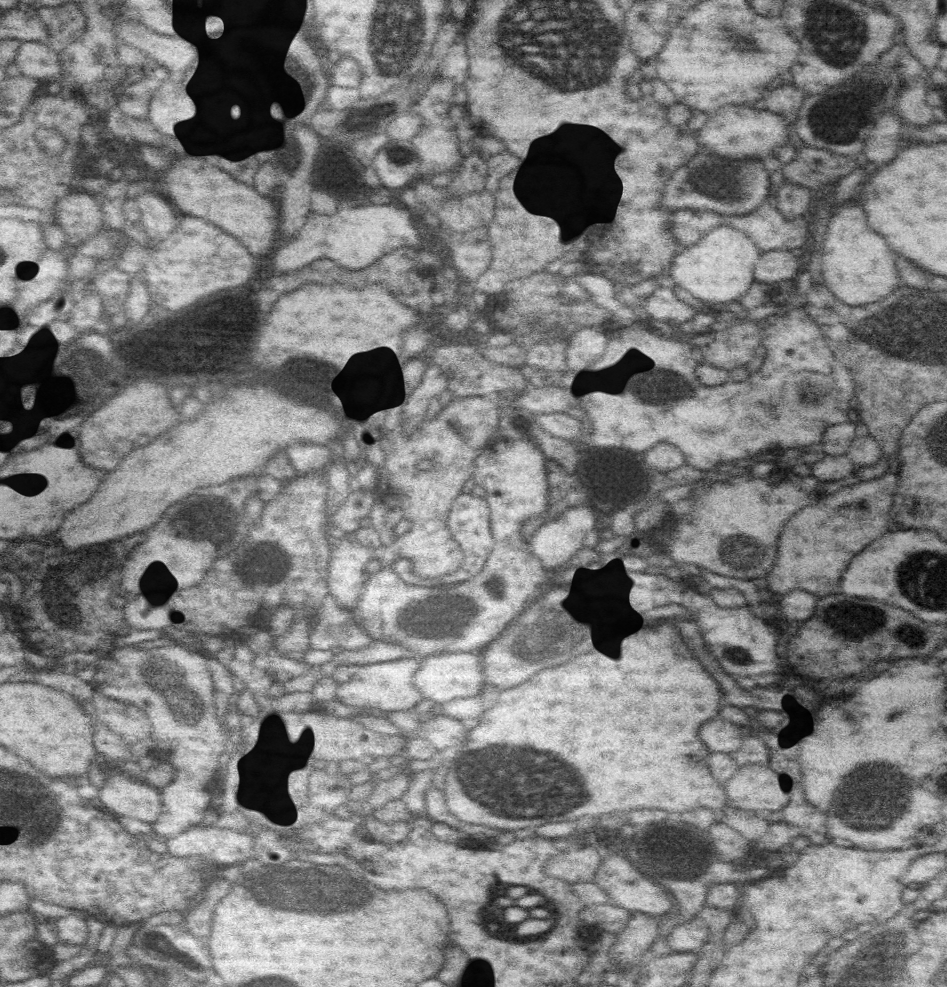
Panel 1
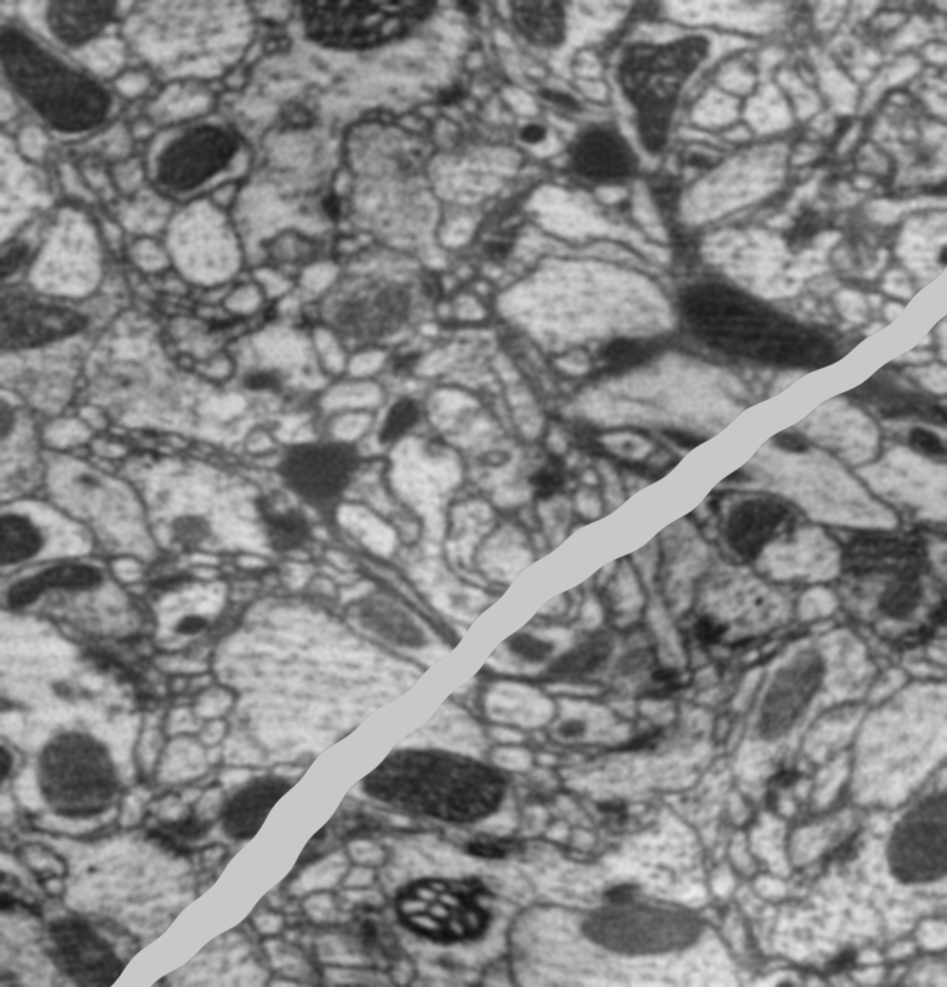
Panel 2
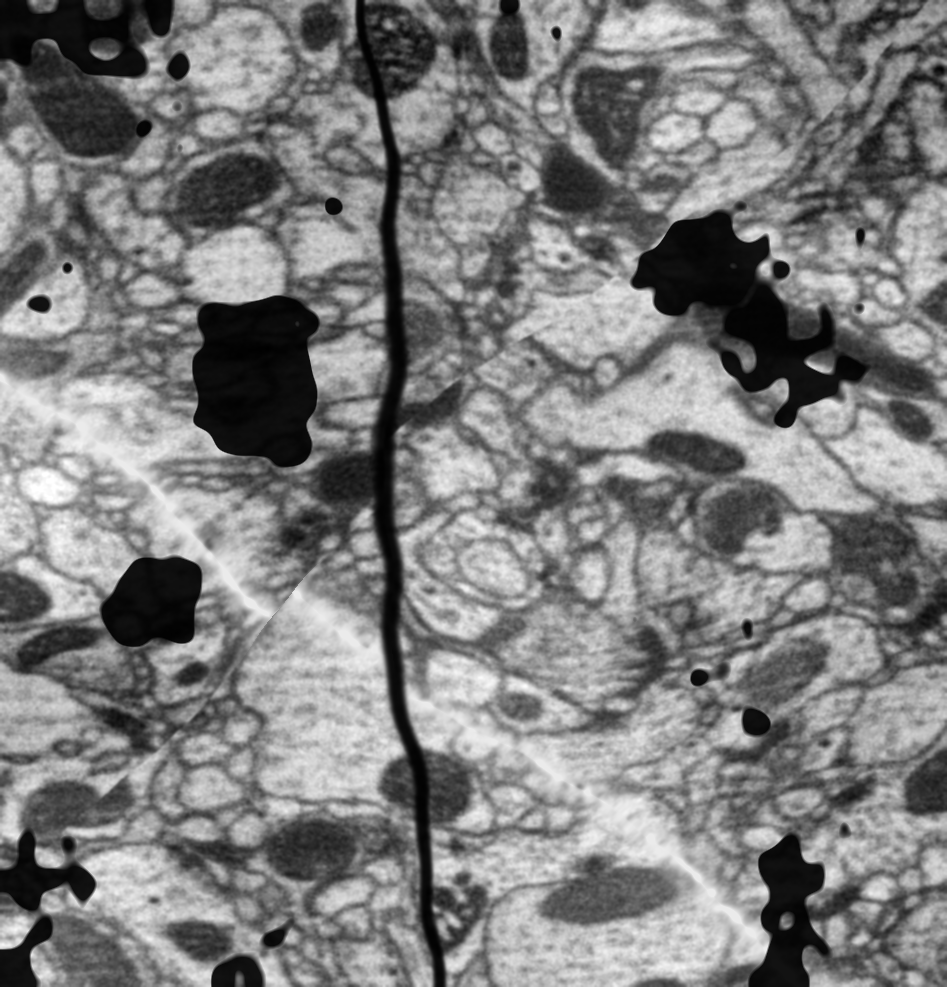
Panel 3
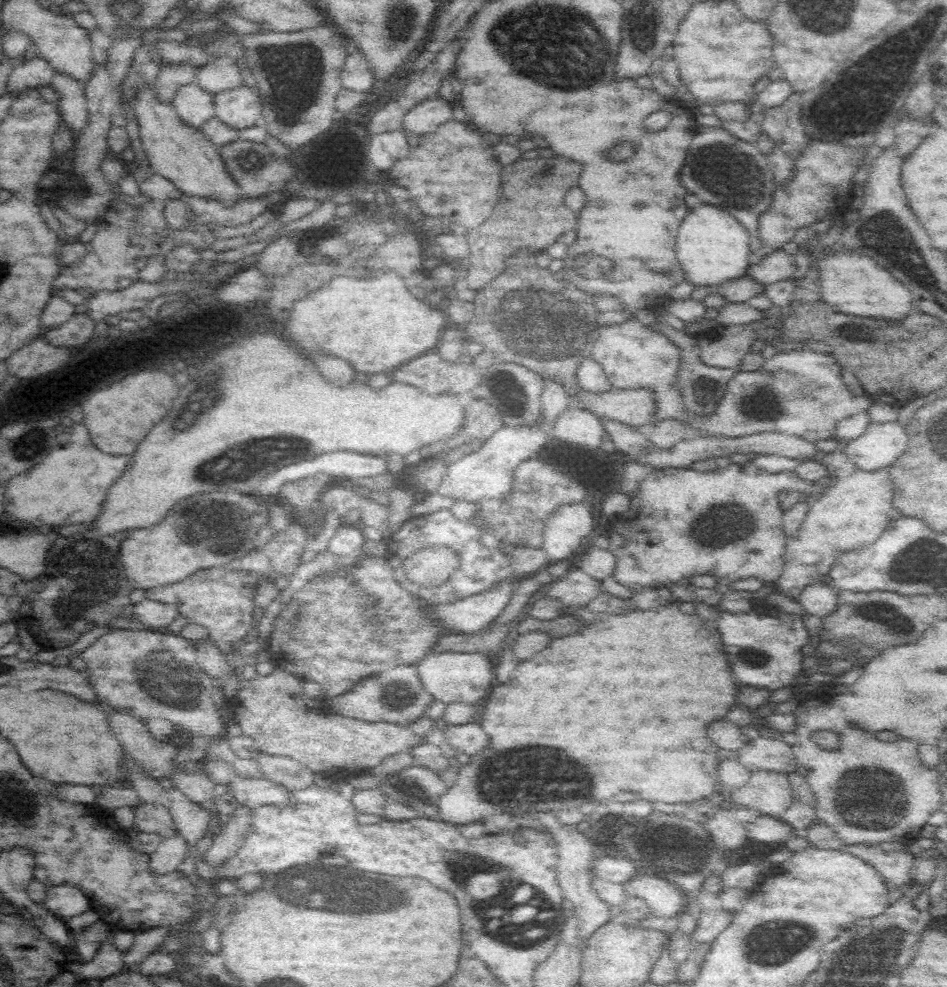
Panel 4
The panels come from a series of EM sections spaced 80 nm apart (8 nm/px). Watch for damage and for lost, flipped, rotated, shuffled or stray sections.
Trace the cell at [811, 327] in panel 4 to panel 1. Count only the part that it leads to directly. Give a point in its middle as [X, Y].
[915, 348]

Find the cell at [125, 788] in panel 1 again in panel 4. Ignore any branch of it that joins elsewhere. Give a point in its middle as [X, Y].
[151, 819]

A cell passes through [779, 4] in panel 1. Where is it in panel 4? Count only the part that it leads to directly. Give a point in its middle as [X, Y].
[755, 0]

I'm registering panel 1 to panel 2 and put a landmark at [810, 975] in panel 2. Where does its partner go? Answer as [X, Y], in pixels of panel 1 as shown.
[136, 931]

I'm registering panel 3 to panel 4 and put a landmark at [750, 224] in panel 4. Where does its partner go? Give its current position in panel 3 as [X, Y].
[189, 241]

